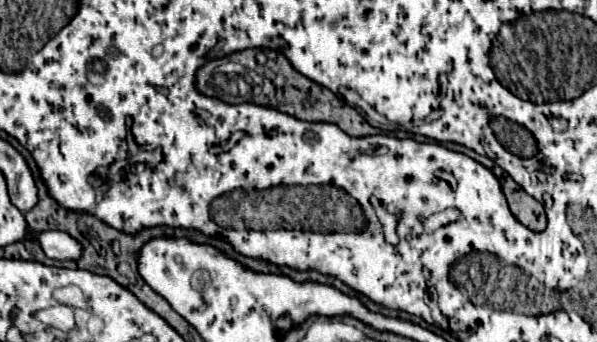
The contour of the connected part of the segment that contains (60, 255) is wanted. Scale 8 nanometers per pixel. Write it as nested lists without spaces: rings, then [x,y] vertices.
[[[46,231],[38,235],[40,247],[50,259],[58,261],[80,261],[82,245],[74,237],[68,237],[64,231]]]

